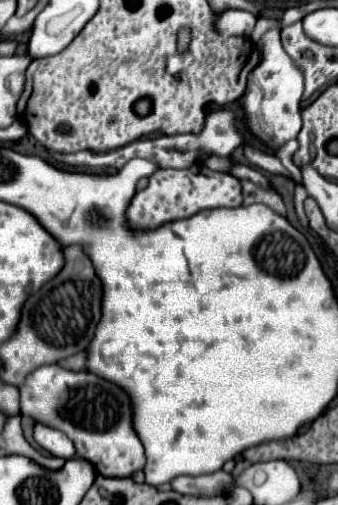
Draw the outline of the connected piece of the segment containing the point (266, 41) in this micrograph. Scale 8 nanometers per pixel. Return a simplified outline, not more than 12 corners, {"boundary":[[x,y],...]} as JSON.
{"boundary":[[280,29],[256,43],[244,121],[270,151],[302,129],[302,69]]}

